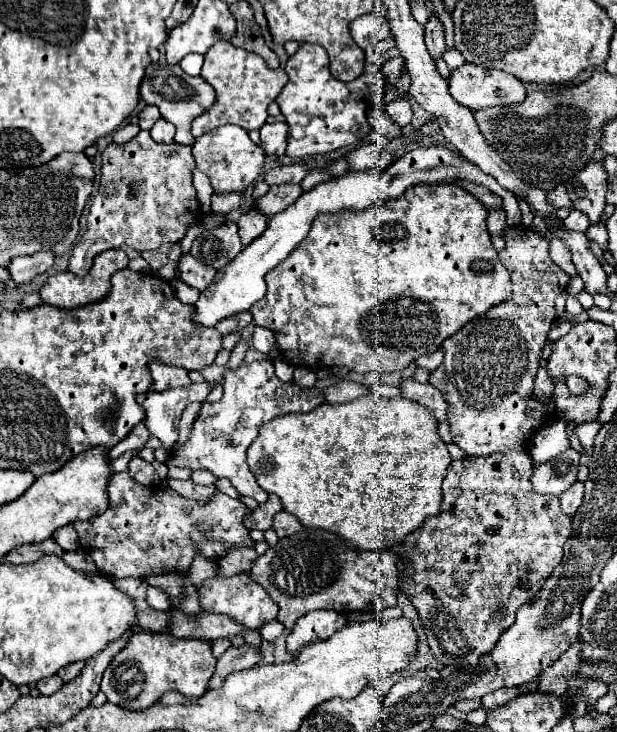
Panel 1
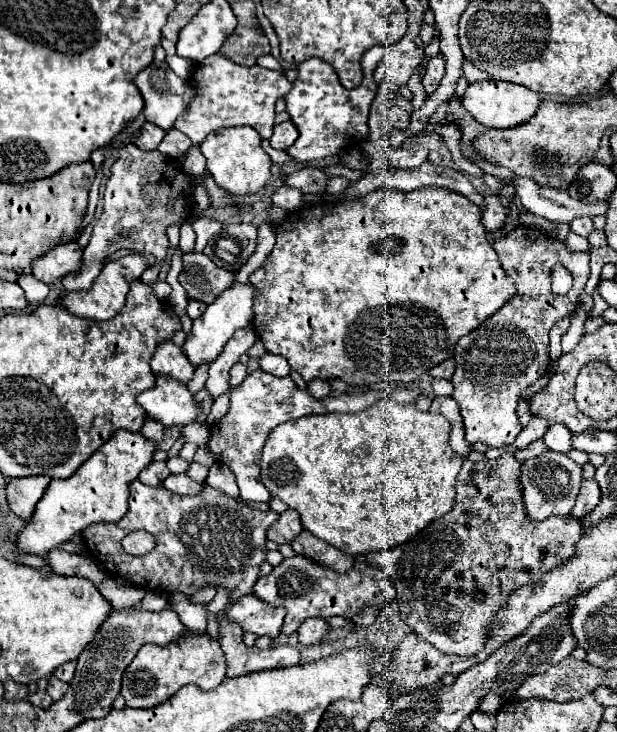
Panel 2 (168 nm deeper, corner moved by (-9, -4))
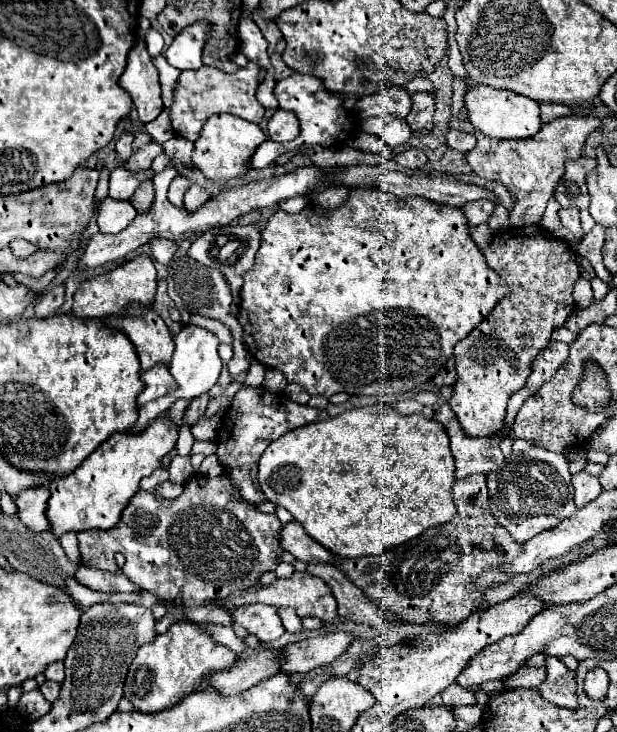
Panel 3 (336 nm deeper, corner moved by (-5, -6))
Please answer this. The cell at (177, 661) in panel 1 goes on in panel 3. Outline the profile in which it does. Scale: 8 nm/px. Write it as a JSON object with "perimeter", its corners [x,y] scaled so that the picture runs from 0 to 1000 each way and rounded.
{"perimeter":[[[282,851],[269,865],[253,867],[253,873],[224,887],[217,906],[211,908],[201,952],[217,960],[217,969],[230,974],[256,974],[282,966],[292,955],[308,949],[331,928],[347,917],[366,917],[379,908],[382,895],[350,878],[337,862],[318,851]]]}

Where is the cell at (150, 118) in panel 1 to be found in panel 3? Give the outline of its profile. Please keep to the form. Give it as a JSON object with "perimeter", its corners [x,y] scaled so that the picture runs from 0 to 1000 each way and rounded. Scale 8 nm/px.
{"perimeter":[[[237,195],[230,198],[207,220],[204,220],[204,231],[207,234],[237,234],[246,228],[246,220],[253,212],[263,209],[263,201],[256,195]]]}

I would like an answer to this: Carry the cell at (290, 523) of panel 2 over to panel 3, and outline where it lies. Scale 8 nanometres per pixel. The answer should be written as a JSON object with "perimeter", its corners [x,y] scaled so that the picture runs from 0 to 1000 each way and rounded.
{"perimeter":[[[480,712],[460,717],[454,742],[457,742],[460,753],[473,755],[483,766],[496,766],[496,769],[541,769],[541,766],[548,766],[545,758],[538,758],[532,750],[525,750],[515,739],[506,739],[506,734]]]}

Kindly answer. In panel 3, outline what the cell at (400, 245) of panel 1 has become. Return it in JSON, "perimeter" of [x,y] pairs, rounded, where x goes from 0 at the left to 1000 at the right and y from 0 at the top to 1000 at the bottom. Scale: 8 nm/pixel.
{"perimeter":[[[571,258],[564,272],[545,286],[522,286],[512,277],[502,277],[480,294],[460,291],[451,286],[434,296],[434,307],[425,313],[425,332],[412,357],[412,365],[395,373],[395,389],[389,398],[389,428],[382,430],[392,444],[392,466],[399,477],[428,499],[451,504],[460,510],[467,523],[483,523],[506,542],[525,540],[535,542],[541,537],[564,540],[655,540],[671,529],[694,523],[713,501],[733,488],[736,471],[752,463],[801,419],[804,414],[823,403],[820,384],[788,362],[781,343],[771,337],[759,318],[759,305],[752,291],[733,280],[710,280],[687,269],[661,269],[645,272],[616,258]]]}

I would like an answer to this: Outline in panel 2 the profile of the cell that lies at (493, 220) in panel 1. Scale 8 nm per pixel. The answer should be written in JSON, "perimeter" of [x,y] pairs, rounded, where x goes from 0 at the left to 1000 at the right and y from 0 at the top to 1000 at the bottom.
{"perimeter":[[[794,266],[788,269],[788,283],[784,283],[784,294],[781,294],[781,305],[788,310],[788,316],[807,316],[817,310],[823,299],[823,288],[814,280],[807,266]]]}

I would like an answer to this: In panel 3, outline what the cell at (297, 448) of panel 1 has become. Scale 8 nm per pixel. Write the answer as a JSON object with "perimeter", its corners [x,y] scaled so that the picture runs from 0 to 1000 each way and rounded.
{"perimeter":[[[600,553],[587,559],[558,561],[538,572],[502,578],[496,583],[467,589],[460,597],[441,602],[438,611],[428,616],[428,622],[421,624],[418,657],[434,684],[447,687],[451,693],[467,695],[506,736],[512,736],[519,745],[525,745],[532,753],[538,753],[548,761],[590,761],[590,758],[622,755],[648,742],[658,742],[661,736],[671,736],[694,720],[716,717],[736,706],[736,687],[733,687],[733,660],[739,657],[736,654],[736,627],[729,619],[729,602],[726,602],[720,583],[713,583],[713,578],[707,578],[703,572],[687,572],[684,567],[645,567],[629,553]]]}

